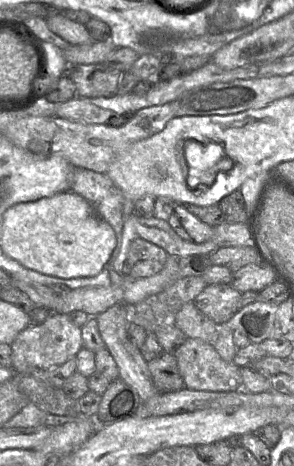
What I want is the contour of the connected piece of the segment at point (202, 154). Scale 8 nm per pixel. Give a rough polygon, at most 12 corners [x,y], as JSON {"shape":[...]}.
{"shape":[[189,140],[184,156],[193,190],[225,157],[220,143]]}

